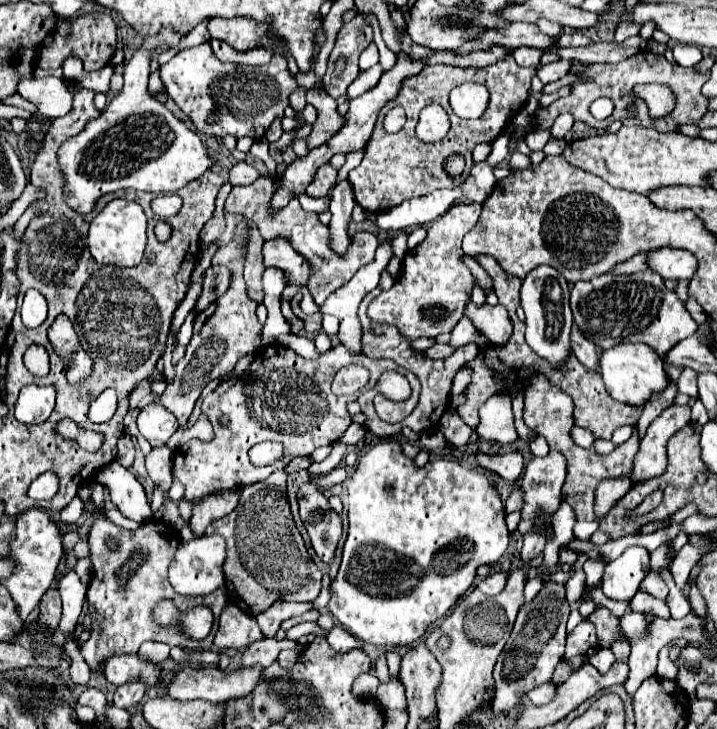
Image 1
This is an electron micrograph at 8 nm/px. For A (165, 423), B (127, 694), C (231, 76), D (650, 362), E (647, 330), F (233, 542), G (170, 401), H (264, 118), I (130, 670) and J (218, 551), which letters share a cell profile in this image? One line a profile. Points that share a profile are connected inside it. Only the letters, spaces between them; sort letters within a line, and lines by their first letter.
A
B
C H
D
E
F
G
I
J

